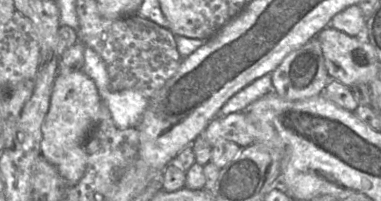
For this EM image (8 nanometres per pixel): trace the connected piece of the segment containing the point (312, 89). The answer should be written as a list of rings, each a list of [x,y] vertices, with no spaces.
[[[317,38],[289,53],[271,73],[271,80],[272,91],[288,101],[324,94],[330,78]]]

